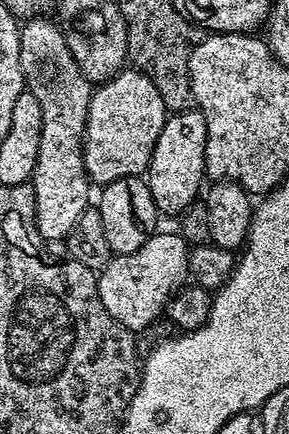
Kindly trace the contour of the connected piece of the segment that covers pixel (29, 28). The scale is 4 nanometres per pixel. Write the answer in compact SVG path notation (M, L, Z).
M34 17L21 27L21 48L19 49L19 65L23 69L26 88L35 93L39 101L39 110L43 112L43 133L39 139L39 161L35 165L35 173L31 186L35 193L35 209L37 210L37 231L42 240L57 239L64 241L71 233L75 221L90 206L89 187L91 180L85 172L85 126L89 112L89 96L91 84L85 80L75 57L71 57L71 49L65 44L65 33L56 22L49 17Z

